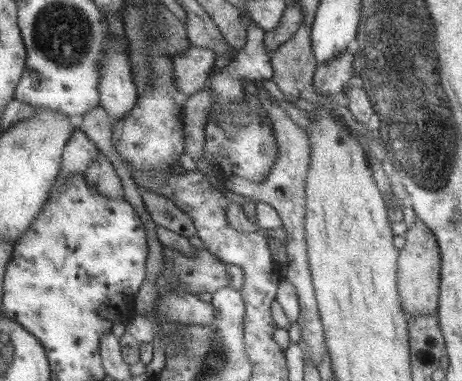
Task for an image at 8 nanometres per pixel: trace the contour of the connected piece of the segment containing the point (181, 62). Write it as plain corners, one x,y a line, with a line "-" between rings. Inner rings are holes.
190,47
178,53
172,63
173,79
178,90
186,97
202,90
209,80
218,55
206,48

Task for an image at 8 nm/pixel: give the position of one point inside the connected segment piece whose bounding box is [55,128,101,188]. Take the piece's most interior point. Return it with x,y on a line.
79,151

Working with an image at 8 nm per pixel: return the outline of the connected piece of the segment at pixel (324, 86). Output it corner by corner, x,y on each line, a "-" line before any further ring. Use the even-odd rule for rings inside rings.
344,51
340,57
317,66
311,89
323,96
341,93
346,83
354,81
356,74
355,55

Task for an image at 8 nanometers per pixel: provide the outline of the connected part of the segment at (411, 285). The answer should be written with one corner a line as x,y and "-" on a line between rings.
416,218
413,227
404,234
406,239
399,251
397,285
400,304
408,317
435,314
438,310
441,283
441,251
432,231

